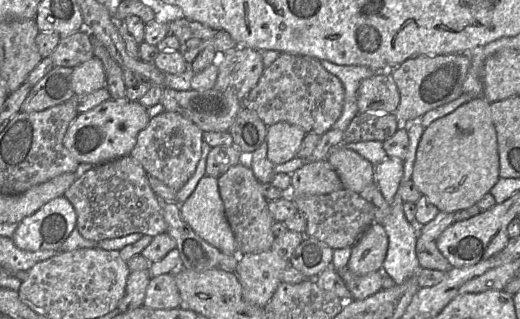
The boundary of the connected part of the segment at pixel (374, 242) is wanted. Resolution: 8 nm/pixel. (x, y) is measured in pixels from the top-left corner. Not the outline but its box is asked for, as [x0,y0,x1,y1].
[347,222,387,275]

